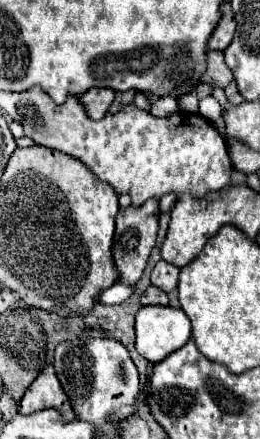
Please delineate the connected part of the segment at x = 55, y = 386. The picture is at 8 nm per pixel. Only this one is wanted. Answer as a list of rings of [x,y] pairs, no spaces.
[[[47,365],[39,377],[29,385],[29,389],[25,391],[21,403],[19,403],[19,413],[21,415],[29,415],[33,411],[41,411],[41,409],[59,409],[63,413],[63,417],[67,417],[67,421],[75,419],[75,413],[67,401],[67,395],[61,389],[61,383],[55,375],[53,365]]]

